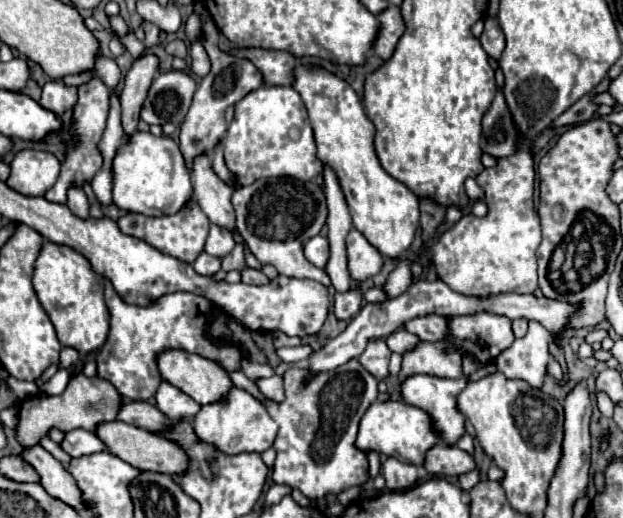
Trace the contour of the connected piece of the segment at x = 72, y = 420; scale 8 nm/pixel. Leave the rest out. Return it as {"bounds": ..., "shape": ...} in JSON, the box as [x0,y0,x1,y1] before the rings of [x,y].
{"bounds":[16,373,120,445],"shape":[[[82,373],[72,375],[66,391],[56,397],[46,395],[34,395],[20,403],[20,423],[16,427],[16,439],[24,445],[36,445],[42,435],[48,433],[48,429],[56,427],[60,431],[72,431],[72,429],[88,429],[94,431],[100,421],[114,421],[118,407],[120,407],[120,395],[114,389],[112,383],[106,383],[106,379],[100,377],[86,377]]]}

